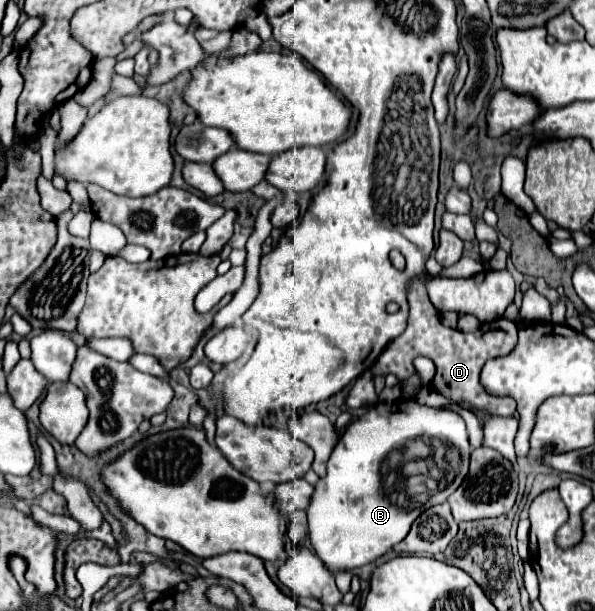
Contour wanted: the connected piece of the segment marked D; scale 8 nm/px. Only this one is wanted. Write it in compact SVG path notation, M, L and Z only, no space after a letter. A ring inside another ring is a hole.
M463 257L456 265L442 269L436 276L426 273L426 275L414 277L410 287L406 289L408 307L410 307L408 325L394 341L390 341L386 345L386 349L374 361L372 373L374 375L394 373L398 379L406 379L414 371L412 361L418 355L424 355L424 357L432 359L436 365L434 387L440 395L444 395L448 399L456 399L456 401L468 401L482 413L512 417L516 411L516 401L512 397L494 397L494 395L486 393L486 389L482 389L482 385L480 385L480 371L488 359L502 357L502 355L508 355L514 351L514 345L518 343L516 323L512 323L508 319L498 319L492 323L484 323L482 329L474 331L474 333L462 333L458 329L448 329L440 323L440 315L434 309L434 305L428 301L428 295L426 295L426 281L432 277L467 278L482 270L483 266L479 261Z

